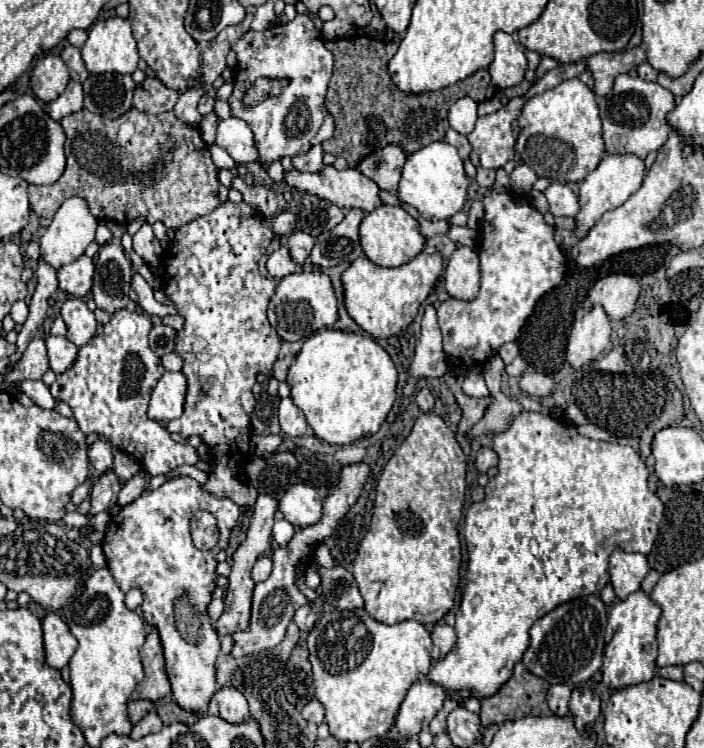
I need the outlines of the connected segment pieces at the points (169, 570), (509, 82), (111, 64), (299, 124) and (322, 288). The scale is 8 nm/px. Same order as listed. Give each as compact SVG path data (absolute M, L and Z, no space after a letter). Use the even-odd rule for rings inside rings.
M176 476L176 478L166 480L156 490L144 490L140 494L140 498L126 504L116 516L112 516L110 524L106 526L102 550L104 550L106 562L108 562L108 570L112 572L114 580L122 592L128 592L132 588L142 590L144 620L146 620L146 624L154 626L158 630L158 634L162 636L162 650L164 650L164 660L166 660L166 674L172 684L172 696L178 702L178 706L182 706L184 710L200 712L202 708L208 706L208 702L216 690L216 658L220 652L220 636L210 622L208 606L212 602L212 592L216 588L216 576L218 576L216 574L216 564L218 564L216 554L228 546L230 532L236 528L238 520L240 520L240 508L230 498L216 498L216 496L204 492L200 488L200 482L192 480L190 476ZM196 510L208 510L210 514L214 514L214 518L218 520L218 528L220 528L218 546L212 550L206 550L206 552L192 546L192 538L190 538L190 518L194 516ZM182 594L188 596L188 604L192 606L194 616L184 616L184 618L176 620L174 602Z
M496 32L494 48L496 48L496 56L490 64L492 82L502 90L520 84L524 80L524 72L526 72L524 46L512 34Z
M114 16L108 20L96 20L88 28L88 40L82 46L82 60L90 74L102 74L102 72L118 72L118 74L132 74L138 66L138 48L136 40L132 36L130 22L126 18Z
M296 16L288 24L276 24L264 32L246 32L238 44L234 44L238 66L234 92L230 96L232 116L246 120L254 132L262 162L272 164L282 156L296 156L308 152L314 144L322 144L334 134L334 118L324 108L326 88L332 76L332 54L324 48L324 40L316 24L308 16ZM256 78L288 80L288 90L272 100L246 106L242 96L250 90Z
M296 272L278 284L270 304L268 304L268 320L272 328L282 336L282 340L296 342L304 340L310 334L320 330L322 326L332 326L338 320L338 300L330 282L330 276L324 272Z

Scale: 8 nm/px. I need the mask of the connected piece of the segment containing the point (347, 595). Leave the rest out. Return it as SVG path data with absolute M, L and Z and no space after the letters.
M318 568L318 572L322 578L322 596L328 604L340 610L354 610L364 606L364 598L356 586L356 580L346 568Z

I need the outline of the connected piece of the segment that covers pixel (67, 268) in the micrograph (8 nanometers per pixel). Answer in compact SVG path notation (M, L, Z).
M86 254L76 258L70 264L64 264L58 270L58 288L74 296L86 296L92 288L92 274L94 262Z

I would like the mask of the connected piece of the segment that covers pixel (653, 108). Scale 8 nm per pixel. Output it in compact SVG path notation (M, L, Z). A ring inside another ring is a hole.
M618 74L612 92L598 98L598 108L606 154L612 156L636 154L640 160L644 160L648 152L658 150L672 132L672 128L666 124L666 114L674 108L674 96L658 82L644 82L632 74Z

